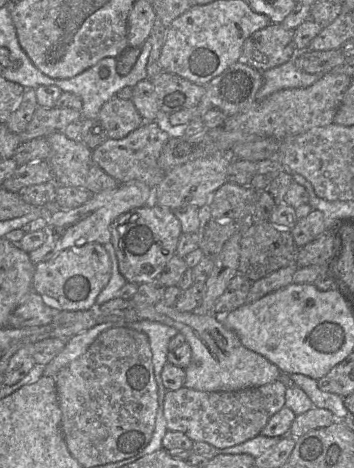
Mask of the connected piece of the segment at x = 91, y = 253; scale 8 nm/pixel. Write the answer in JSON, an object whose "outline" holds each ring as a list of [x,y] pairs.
{"outline":[[[87,243],[73,246],[59,252],[53,258],[35,265],[32,290],[59,310],[89,310],[96,307],[96,298],[108,284],[111,272],[110,256],[104,245]]]}

